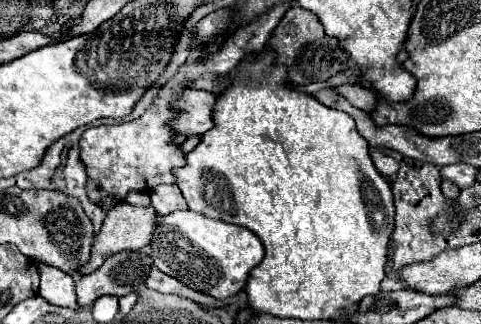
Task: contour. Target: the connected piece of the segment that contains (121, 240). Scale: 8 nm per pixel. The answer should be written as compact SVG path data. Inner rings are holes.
M117 203L113 209L107 211L107 217L103 221L101 231L95 235L91 259L89 259L87 265L79 267L79 275L87 275L87 273L95 271L97 267L103 265L103 261L109 255L115 255L119 251L135 251L135 249L149 245L151 233L155 229L155 221L157 221L157 215L155 215L153 207L135 207L135 205L129 205L129 203Z

